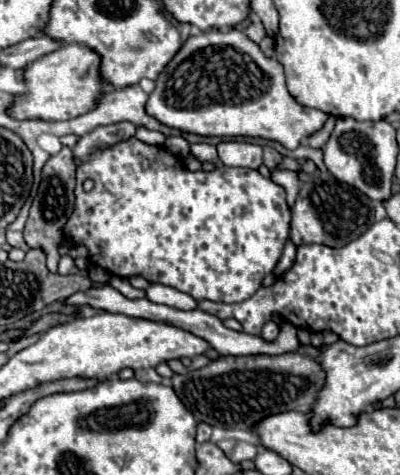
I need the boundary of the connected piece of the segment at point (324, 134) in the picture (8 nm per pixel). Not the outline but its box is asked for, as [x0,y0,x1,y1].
[307,117,335,149]

